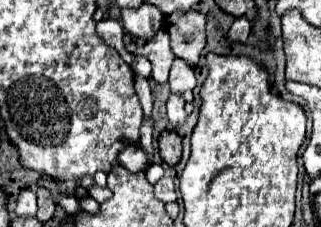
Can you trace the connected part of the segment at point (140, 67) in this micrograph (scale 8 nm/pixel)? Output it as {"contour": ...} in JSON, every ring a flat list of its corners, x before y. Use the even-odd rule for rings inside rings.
{"contour":[[133,54,133,64,131,64,131,68,133,68,135,74,139,74,139,76,143,76,143,78,149,78,149,74,151,74,151,62,149,62,145,56,135,56,135,54]]}

